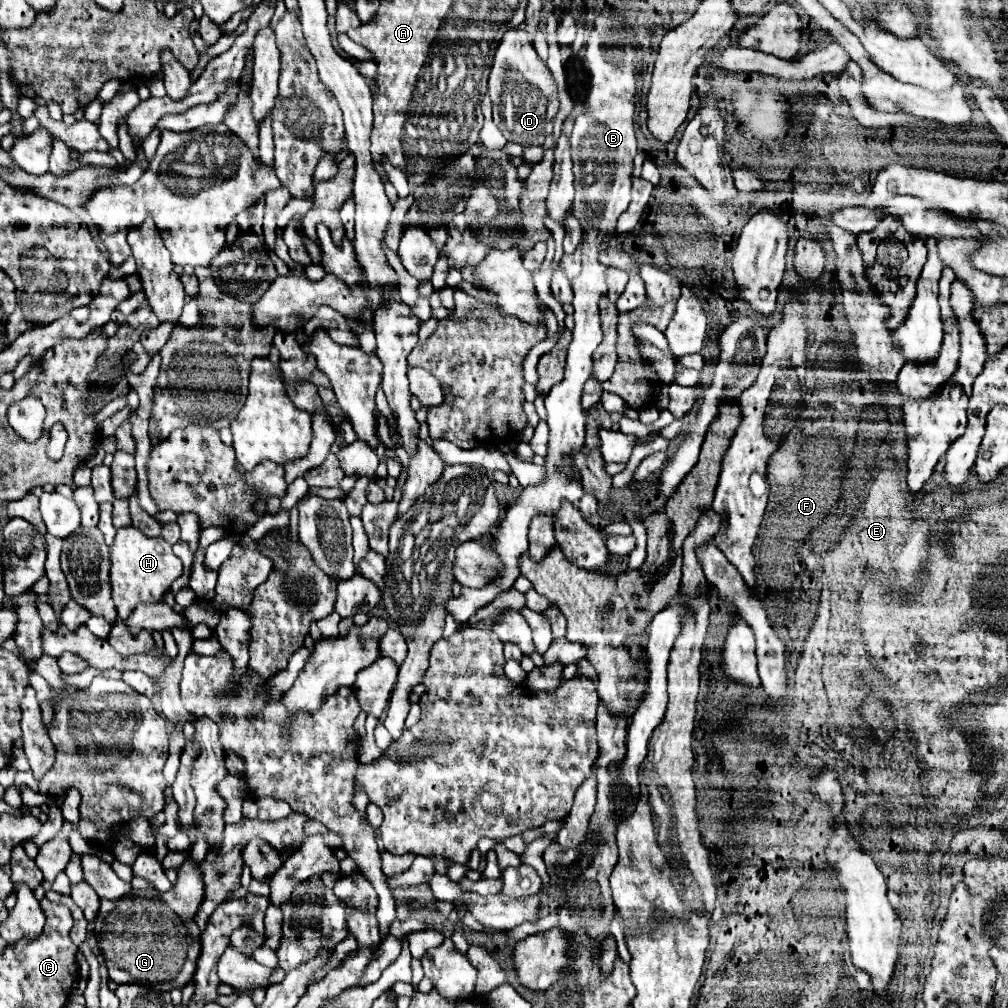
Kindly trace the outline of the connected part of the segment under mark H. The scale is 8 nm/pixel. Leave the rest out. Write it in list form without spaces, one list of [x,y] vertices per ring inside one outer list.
[[[120,528],[114,544],[110,546],[110,582],[112,582],[112,600],[118,610],[118,618],[124,620],[136,604],[140,602],[160,602],[164,594],[170,590],[170,584],[183,573],[180,558],[174,556],[172,546],[164,538],[148,538],[136,528]]]

